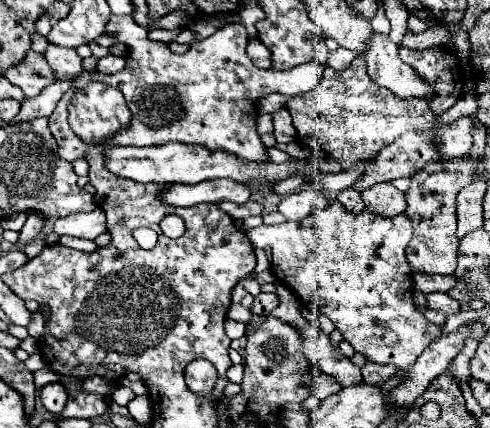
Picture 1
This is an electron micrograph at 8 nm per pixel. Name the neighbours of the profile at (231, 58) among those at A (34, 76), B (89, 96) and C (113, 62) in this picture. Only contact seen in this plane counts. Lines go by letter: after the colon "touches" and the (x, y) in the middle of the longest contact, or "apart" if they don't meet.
A: apart
B: touches (123, 99)
C: touches (115, 72)

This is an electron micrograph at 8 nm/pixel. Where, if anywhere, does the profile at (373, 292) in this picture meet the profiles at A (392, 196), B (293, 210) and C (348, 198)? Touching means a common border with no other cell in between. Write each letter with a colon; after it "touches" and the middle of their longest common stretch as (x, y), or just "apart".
A: touches (382, 215)
B: touches (310, 213)
C: touches (348, 210)

